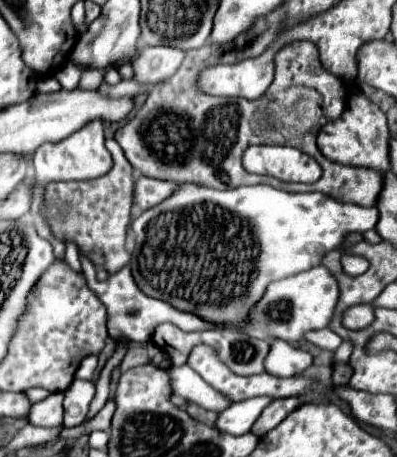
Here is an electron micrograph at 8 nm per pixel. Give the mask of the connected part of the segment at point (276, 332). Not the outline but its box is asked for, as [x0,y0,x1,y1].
[245,267,339,343]

